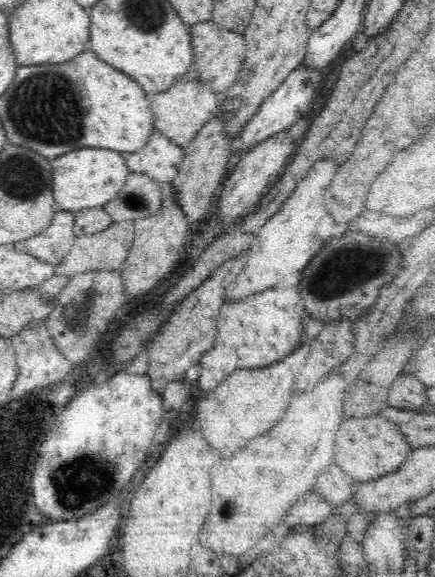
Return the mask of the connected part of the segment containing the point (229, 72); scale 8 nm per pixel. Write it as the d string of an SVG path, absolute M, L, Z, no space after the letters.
M211 19L190 25L190 35L192 35L194 65L200 79L210 85L215 94L224 95L240 75L240 70L247 57L246 40L244 40L243 35L236 31L222 28Z

